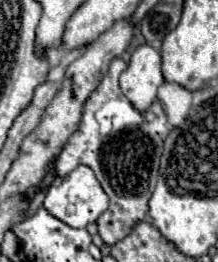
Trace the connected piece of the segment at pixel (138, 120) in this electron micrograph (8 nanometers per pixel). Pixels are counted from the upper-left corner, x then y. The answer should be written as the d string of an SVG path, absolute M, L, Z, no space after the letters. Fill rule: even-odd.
M114 58L110 62L106 76L100 80L96 90L84 102L78 130L68 138L68 144L60 152L56 162L58 176L70 174L78 164L86 164L94 170L98 182L102 184L104 192L110 198L110 208L96 220L98 234L108 246L126 238L132 226L146 218L148 200L154 192L154 184L158 178L158 160L162 156L164 138L172 130L158 102L154 102L150 110L142 114L130 104L130 100L126 100L126 96L120 92L120 86L118 86L118 76L124 70L126 70L124 60ZM98 104L102 104L100 110L98 110Z

